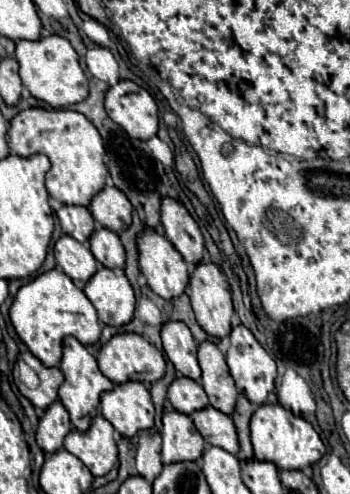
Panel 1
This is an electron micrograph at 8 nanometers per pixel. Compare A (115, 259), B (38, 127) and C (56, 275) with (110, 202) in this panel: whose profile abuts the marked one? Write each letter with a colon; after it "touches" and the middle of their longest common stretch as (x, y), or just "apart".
A: touches (108, 229)
B: touches (96, 195)
C: apart

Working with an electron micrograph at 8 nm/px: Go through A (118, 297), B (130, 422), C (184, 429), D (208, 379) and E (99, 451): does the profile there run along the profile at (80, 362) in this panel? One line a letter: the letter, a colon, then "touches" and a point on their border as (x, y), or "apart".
A: apart
B: touches (100, 397)
C: apart
D: apart
E: touches (89, 426)

